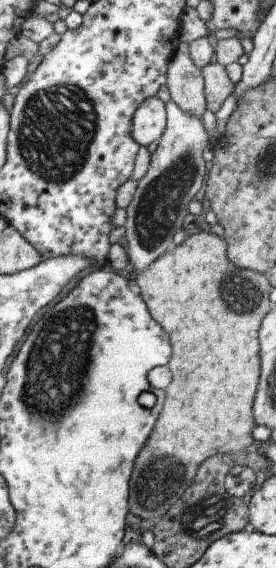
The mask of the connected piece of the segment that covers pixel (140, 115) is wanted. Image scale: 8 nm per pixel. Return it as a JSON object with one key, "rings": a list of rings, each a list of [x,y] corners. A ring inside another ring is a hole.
{"rings":[[[150,96],[133,116],[132,134],[142,146],[158,142],[166,130],[167,106],[158,96]]]}

